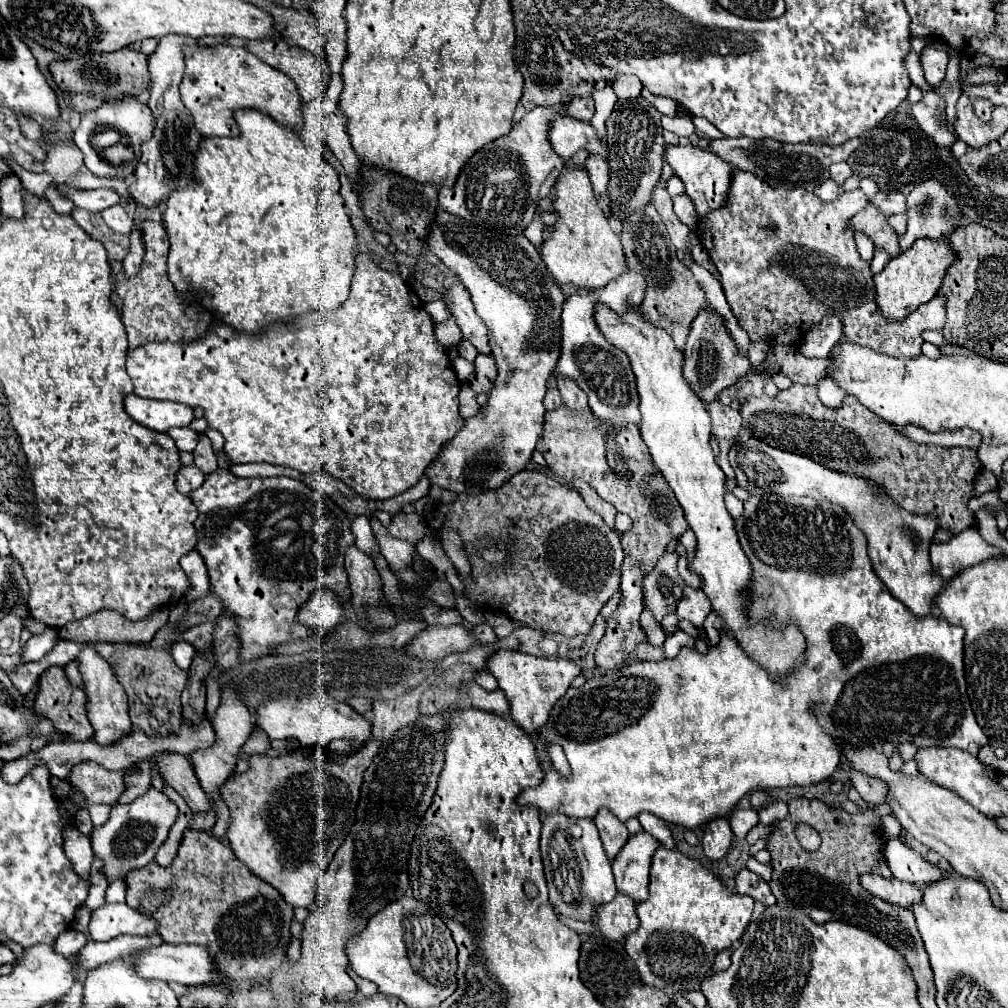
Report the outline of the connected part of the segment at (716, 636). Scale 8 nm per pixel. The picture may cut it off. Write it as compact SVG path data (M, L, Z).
M712 612L708 618L706 618L706 624L704 624L704 630L706 630L706 636L710 638L710 642L714 642L714 644L718 644L720 642L720 636L722 636L722 632L720 632L720 620L718 620L718 616Z

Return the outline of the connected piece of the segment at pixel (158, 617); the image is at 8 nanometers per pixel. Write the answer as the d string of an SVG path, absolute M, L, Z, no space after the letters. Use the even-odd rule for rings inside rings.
M168 608L154 612L150 620L140 620L138 624L118 616L118 612L94 612L84 620L70 622L62 628L62 638L80 644L96 642L128 642L128 644L146 644L154 638L156 630L168 622Z

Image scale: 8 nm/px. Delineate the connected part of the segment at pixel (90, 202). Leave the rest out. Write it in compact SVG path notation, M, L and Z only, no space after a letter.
M62 184L56 190L68 200L72 200L76 208L84 208L88 212L102 212L104 208L110 208L120 202L116 192L112 190L82 190L82 188L74 188L68 184Z

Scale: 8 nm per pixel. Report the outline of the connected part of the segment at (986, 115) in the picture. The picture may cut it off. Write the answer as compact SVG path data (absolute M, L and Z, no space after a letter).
M974 98L974 100L972 100L972 106L974 106L974 114L976 114L984 124L990 124L994 104L992 104L990 100L986 100L986 98Z

